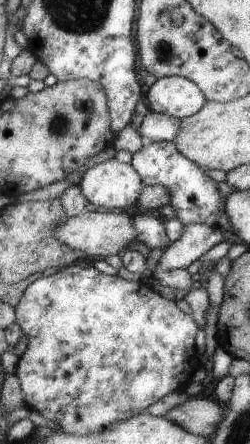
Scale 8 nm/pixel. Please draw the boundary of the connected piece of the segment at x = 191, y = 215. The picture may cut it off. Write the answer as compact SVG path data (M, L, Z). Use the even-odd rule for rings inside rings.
M149 142L141 152L134 155L133 163L145 179L146 187L160 184L171 191L172 206L184 225L196 222L216 226L222 208L226 211L229 196L222 193L218 182L206 173L206 169L201 169L178 149L176 142Z

